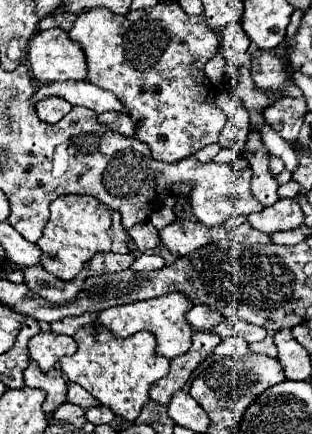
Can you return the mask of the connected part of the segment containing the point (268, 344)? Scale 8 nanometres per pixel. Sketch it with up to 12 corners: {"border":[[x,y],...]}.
{"border":[[272,335],[260,343],[250,343],[252,353],[276,357],[276,345]]}

